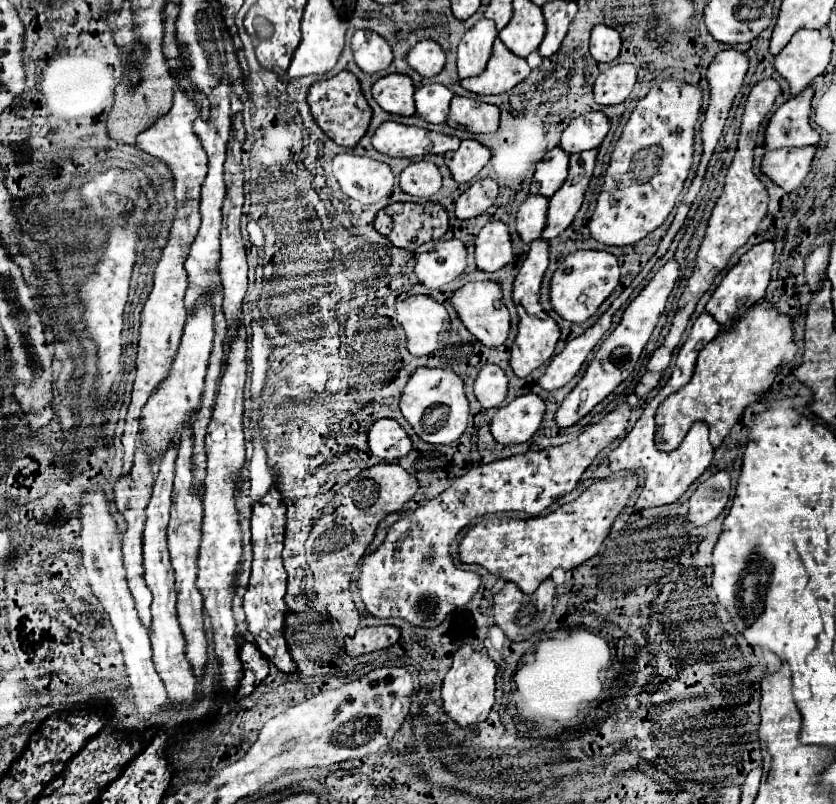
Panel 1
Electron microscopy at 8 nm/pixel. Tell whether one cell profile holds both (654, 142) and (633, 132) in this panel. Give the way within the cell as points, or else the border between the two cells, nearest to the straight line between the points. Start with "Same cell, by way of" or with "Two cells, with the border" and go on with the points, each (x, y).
Same cell, by way of (642, 140)

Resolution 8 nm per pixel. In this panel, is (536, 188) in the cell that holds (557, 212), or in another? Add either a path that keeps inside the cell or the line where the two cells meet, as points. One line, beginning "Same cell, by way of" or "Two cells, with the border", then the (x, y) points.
Two cells, with the border (549, 199), (562, 187), (562, 184), (564, 184), (566, 178), (568, 177), (570, 155)

